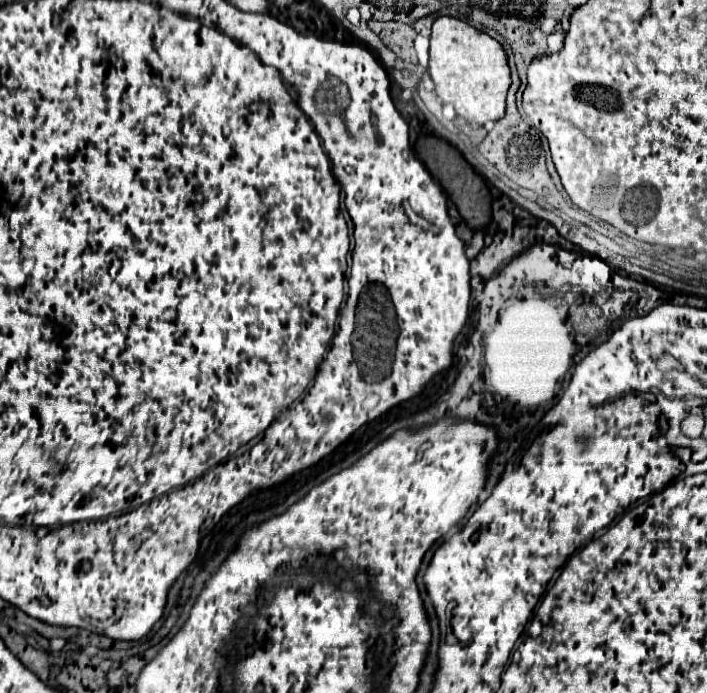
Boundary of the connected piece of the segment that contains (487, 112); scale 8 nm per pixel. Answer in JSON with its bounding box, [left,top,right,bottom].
[430,16,512,126]

